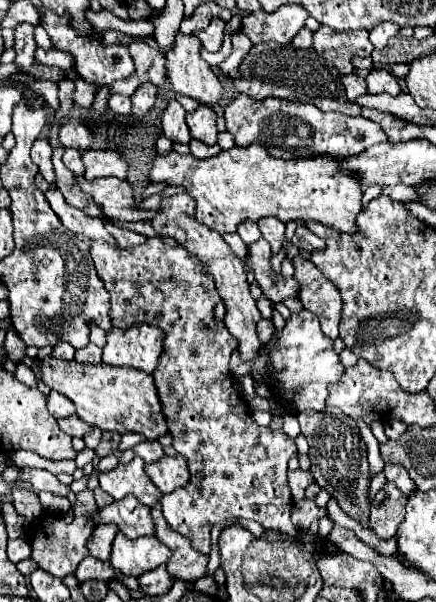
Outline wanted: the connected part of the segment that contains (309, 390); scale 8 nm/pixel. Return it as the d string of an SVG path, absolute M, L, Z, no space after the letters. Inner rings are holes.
M301 309L299 313L291 313L283 331L275 333L275 339L269 341L271 359L279 375L279 385L273 385L273 395L281 403L293 403L297 411L305 409L325 409L327 401L327 385L337 381L343 373L343 365L339 355L333 351L333 341L323 335L317 315Z

